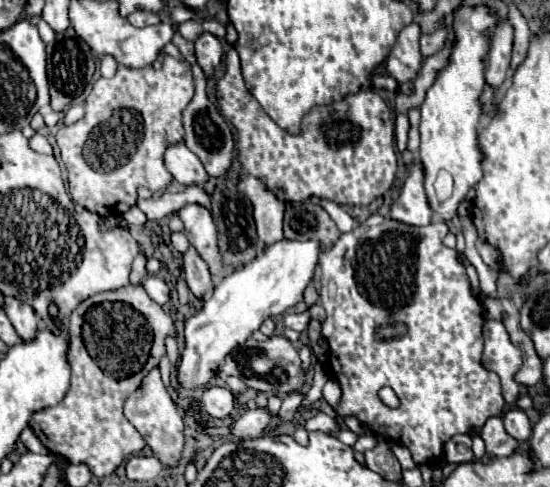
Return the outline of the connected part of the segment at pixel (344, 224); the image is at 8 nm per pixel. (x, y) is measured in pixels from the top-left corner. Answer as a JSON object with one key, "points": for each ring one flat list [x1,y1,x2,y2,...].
{"points":[[310,197,308,201,322,205,322,207,328,211,328,215,334,219,336,227,340,229,340,233,348,233,348,231,352,231,352,227,354,227,354,219,352,219,352,217,338,205,338,203,332,203,332,201,326,201,326,199,314,199,314,197]]}

